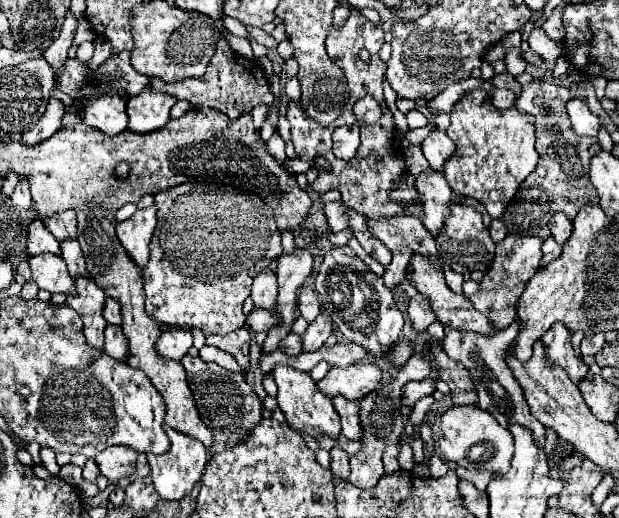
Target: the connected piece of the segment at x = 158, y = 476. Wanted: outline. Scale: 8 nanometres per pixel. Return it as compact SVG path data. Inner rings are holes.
M165 425L165 433L171 441L171 449L165 455L153 455L147 453L149 459L149 467L151 467L151 479L155 485L155 491L163 497L163 499L171 499L171 501L179 501L181 497L189 495L191 489L195 487L195 483L201 479L201 473L207 465L207 449L203 447L201 441L187 437L175 429L169 429Z

